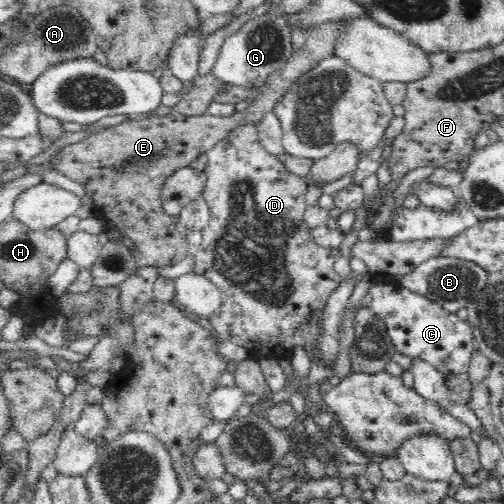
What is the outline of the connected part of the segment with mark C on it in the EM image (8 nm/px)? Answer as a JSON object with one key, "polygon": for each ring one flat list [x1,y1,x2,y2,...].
{"polygon":[[374,274,371,280,372,289,366,294,362,306,369,307,386,323,388,336,392,339,396,351,412,359,422,358,435,366,446,378,454,373,467,374,474,351,477,350,468,320,461,320,456,313,447,311,440,303,434,303,424,296,401,288,394,275]]}

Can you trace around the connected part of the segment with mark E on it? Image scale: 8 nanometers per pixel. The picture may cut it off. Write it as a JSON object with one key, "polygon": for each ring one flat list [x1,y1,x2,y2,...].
{"polygon":[[358,17,338,18,311,27,304,44,295,50,280,70,269,76,265,93,257,96,245,111,236,111,227,117,216,117,207,112,200,116,170,112,165,116,152,114,137,119,134,117,94,132,76,144,60,148,48,162,48,168,84,186,94,209,100,210,104,218,114,222,114,227,134,242,142,265,154,268,172,266,193,251,187,242,189,231,186,226,177,217,167,216,163,212,160,196,166,180,180,168,190,167,192,161,208,153,238,124,258,124,269,112,273,112,274,105,299,76,325,58,335,55,341,32,356,19]]}

